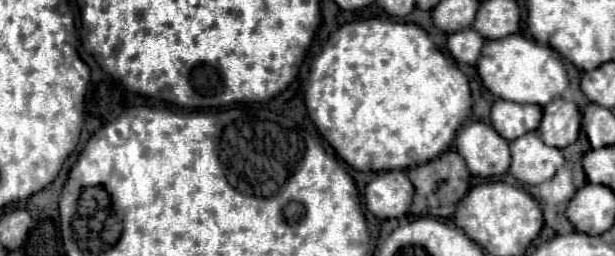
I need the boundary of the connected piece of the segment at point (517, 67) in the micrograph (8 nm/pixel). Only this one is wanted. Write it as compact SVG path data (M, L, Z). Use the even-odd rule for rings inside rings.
M512 34L500 40L486 40L484 52L476 64L482 84L498 98L512 100L518 104L546 106L558 98L566 86L566 68L558 58L558 52L550 46L542 46L534 40L526 40L522 34Z

